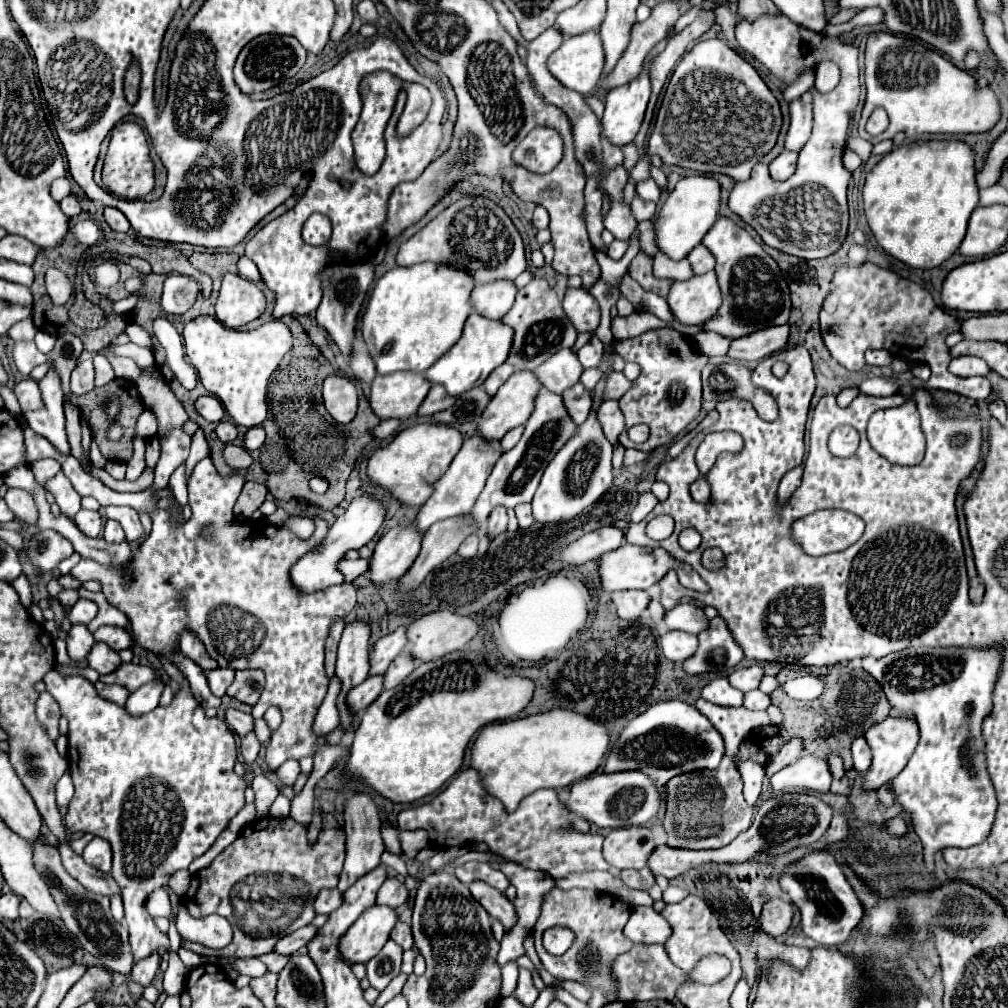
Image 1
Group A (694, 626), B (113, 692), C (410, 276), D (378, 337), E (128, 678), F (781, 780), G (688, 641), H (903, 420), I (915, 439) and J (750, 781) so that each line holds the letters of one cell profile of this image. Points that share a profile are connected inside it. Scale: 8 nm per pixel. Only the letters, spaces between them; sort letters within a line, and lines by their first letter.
A
B
C D
E
F
G
H I
J

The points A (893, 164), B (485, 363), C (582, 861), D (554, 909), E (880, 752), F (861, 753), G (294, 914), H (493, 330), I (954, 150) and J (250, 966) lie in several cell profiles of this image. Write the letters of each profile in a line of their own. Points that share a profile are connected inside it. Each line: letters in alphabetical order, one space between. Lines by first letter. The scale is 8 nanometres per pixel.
A I
B H
C
D
E
F
G
J

